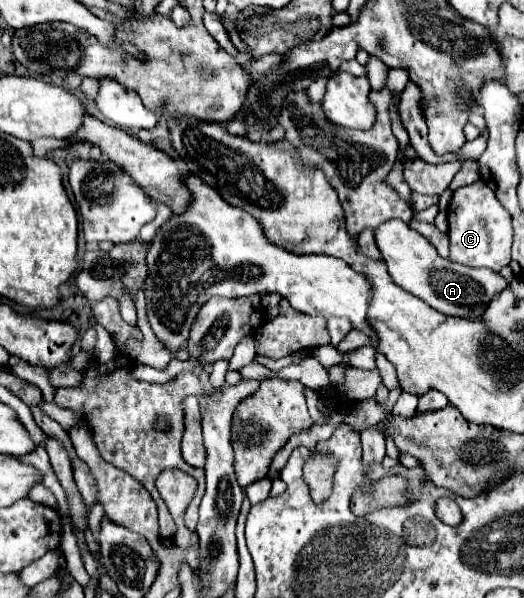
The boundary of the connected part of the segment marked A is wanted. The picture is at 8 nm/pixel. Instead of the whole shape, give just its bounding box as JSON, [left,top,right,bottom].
[374,219,508,319]

